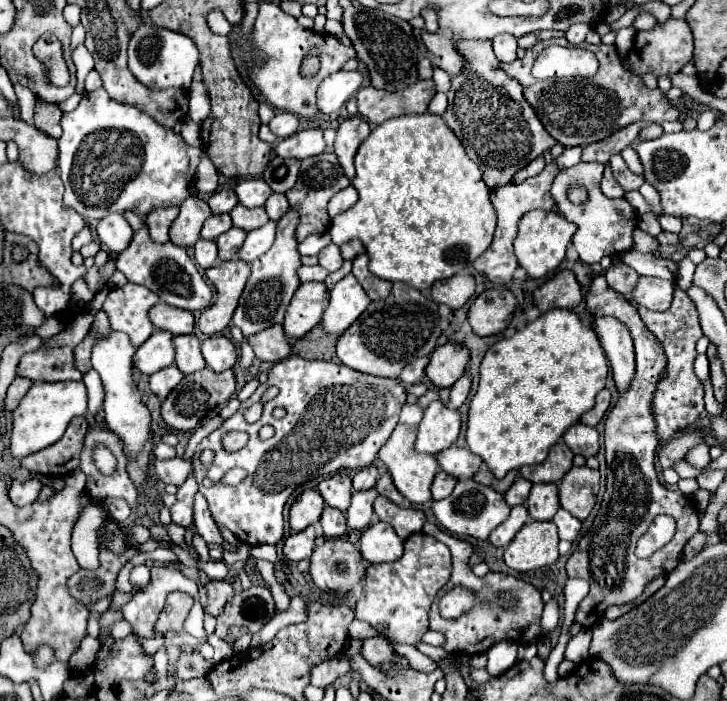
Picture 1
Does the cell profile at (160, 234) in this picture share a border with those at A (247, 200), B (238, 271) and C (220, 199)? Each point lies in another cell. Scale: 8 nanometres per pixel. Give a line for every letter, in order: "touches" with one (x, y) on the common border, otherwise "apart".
A: apart
B: apart
C: apart

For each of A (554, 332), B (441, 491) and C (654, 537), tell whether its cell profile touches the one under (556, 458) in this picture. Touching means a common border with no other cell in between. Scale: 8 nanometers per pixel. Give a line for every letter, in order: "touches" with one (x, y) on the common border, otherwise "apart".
A: touches (545, 457)
B: apart
C: apart

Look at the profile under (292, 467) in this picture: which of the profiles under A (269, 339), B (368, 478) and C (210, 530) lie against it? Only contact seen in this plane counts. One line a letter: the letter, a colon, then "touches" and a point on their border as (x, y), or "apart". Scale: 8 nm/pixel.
A: touches (281, 360)
B: touches (365, 466)
C: touches (209, 508)

